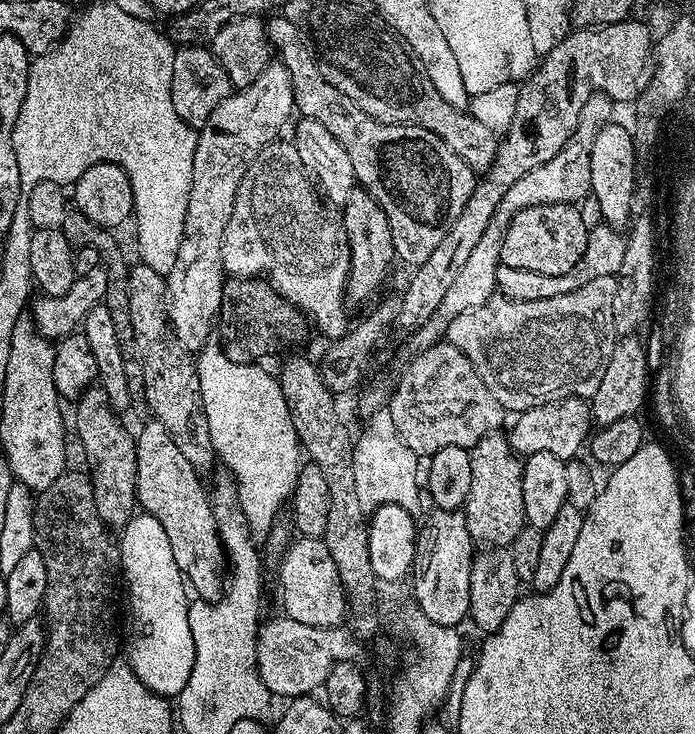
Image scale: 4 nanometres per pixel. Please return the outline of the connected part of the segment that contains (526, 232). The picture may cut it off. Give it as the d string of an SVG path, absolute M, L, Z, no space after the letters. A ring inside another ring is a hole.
M534 204L518 210L502 238L500 263L514 270L548 276L566 275L574 270L586 254L590 233L578 209L570 204Z

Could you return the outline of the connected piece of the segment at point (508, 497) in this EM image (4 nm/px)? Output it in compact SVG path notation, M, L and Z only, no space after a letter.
M500 434L483 436L480 443L471 449L472 461L470 462L470 494L466 498L462 509L468 518L468 529L473 541L480 540L489 549L504 550L512 545L514 538L526 527L524 507L522 506L522 464L515 455L510 454L510 449L505 437Z

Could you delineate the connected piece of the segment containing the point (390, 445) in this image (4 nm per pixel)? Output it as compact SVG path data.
M378 410L372 422L361 436L357 435L352 450L354 486L358 502L365 510L375 510L382 504L398 504L409 510L416 510L422 500L422 488L416 485L416 453L402 442L394 426L394 418L387 410Z

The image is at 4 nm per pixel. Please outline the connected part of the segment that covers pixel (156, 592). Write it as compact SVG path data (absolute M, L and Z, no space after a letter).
M147 514L133 517L118 536L122 580L128 583L128 600L132 603L131 623L136 637L130 640L138 655L145 685L160 694L177 697L194 668L194 641L190 632L188 607L190 595L184 589L186 576L174 558L170 538L162 530L162 522Z

